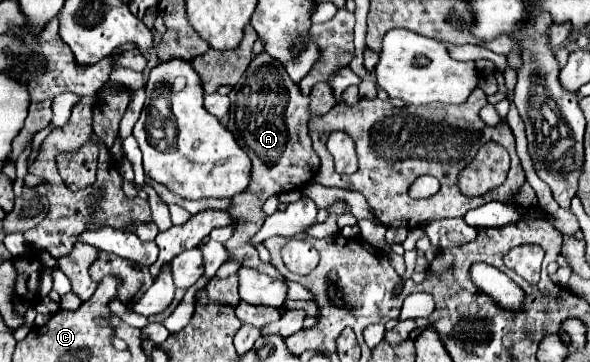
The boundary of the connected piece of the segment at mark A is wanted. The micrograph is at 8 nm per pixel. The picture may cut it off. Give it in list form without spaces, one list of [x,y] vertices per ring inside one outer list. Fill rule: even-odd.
[[[261,51],[259,55],[255,55],[255,59],[247,67],[239,83],[233,87],[229,99],[231,99],[231,109],[229,109],[227,129],[235,135],[237,143],[247,151],[247,155],[253,161],[249,189],[243,195],[235,195],[229,207],[229,215],[233,215],[233,219],[241,219],[241,223],[231,225],[233,235],[225,243],[225,249],[229,251],[229,261],[241,261],[243,267],[253,267],[265,271],[267,275],[273,275],[275,279],[285,281],[291,301],[311,301],[313,295],[303,285],[287,281],[273,265],[263,265],[259,261],[259,253],[251,243],[251,239],[267,219],[261,207],[271,195],[279,195],[293,189],[301,191],[313,181],[313,175],[317,173],[319,167],[319,159],[317,153],[311,149],[311,137],[307,133],[307,125],[309,119],[313,119],[313,115],[325,115],[337,103],[333,91],[327,83],[317,83],[309,95],[301,95],[299,85],[289,79],[285,67],[281,67],[281,63],[277,63],[265,51]]]

